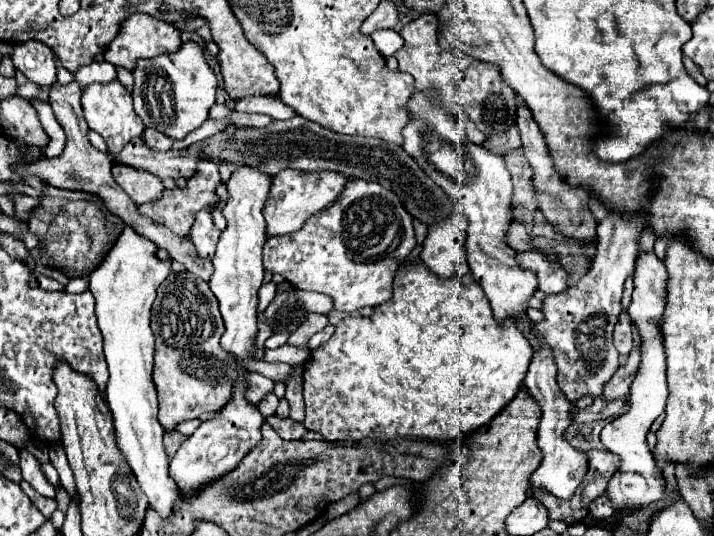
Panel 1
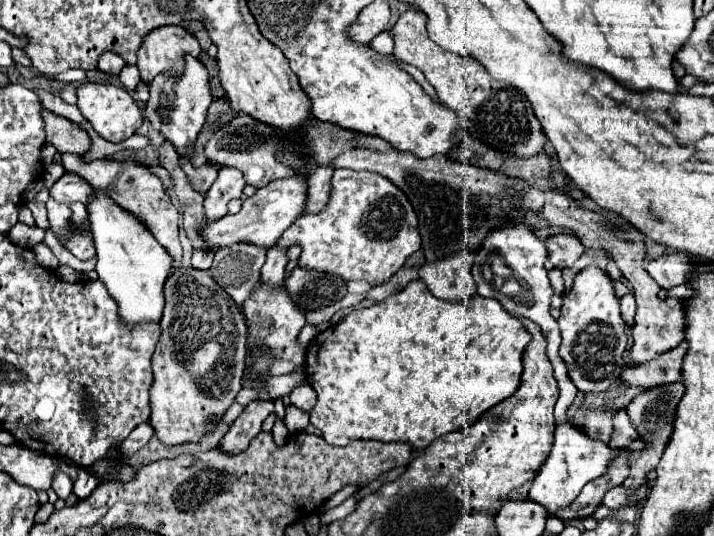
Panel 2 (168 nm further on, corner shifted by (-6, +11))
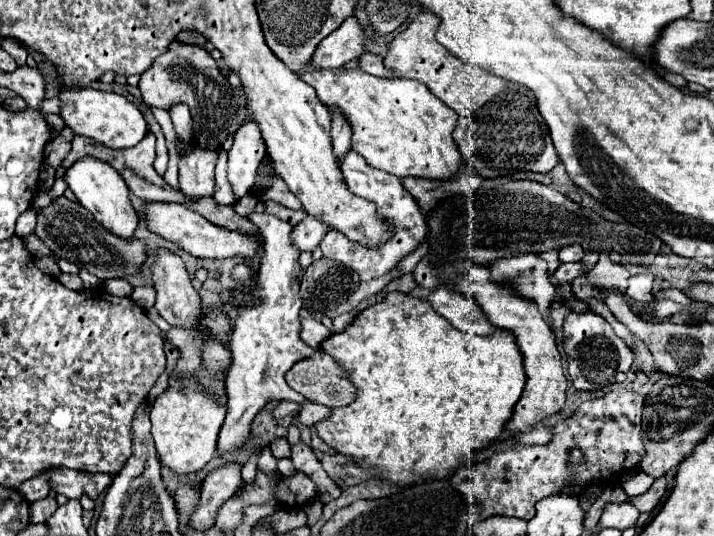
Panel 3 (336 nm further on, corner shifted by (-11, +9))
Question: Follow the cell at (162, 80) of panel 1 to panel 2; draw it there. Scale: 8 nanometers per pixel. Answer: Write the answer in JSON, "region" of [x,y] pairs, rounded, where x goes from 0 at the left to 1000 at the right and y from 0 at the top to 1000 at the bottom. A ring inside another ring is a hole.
{"region":[[[263,103],[258,110],[255,140],[224,136],[224,144],[216,144],[216,151],[210,151],[207,162],[210,162],[210,188],[204,192],[202,218],[213,229],[218,244],[224,244],[232,256],[232,263],[244,271],[249,289],[261,289],[269,267],[275,263],[289,226],[289,211],[300,188],[294,166],[294,136],[289,121],[280,110]]]}

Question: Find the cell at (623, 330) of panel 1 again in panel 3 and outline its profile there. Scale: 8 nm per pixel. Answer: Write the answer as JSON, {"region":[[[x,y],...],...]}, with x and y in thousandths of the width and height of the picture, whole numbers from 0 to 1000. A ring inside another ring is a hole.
{"region":[[[898,509],[898,513],[881,517],[878,550],[884,558],[892,558],[892,562],[912,562],[915,558],[915,547],[912,547],[915,521],[917,521],[915,509]]]}

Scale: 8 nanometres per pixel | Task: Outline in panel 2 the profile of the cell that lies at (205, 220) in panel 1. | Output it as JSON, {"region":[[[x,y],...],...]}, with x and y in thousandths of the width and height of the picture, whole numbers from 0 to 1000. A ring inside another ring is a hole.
{"region":[[[314,312],[305,319],[305,334],[297,341],[286,368],[286,412],[305,412],[319,394],[317,382],[322,371],[336,368],[342,353],[342,330],[328,312]]]}

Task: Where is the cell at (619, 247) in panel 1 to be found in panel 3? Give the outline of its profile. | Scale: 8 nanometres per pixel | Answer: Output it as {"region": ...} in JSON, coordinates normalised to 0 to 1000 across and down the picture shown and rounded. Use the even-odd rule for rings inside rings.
{"region":[[[797,584],[789,599],[789,651],[794,659],[794,692],[800,718],[814,729],[833,729],[856,715],[873,715],[887,677],[887,659],[870,636],[856,606],[836,584]]]}

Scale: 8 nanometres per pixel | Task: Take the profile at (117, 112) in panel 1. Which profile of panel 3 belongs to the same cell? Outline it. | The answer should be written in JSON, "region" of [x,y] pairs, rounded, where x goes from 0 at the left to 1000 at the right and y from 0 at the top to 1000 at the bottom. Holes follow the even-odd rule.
{"region":[[[99,162],[85,170],[83,185],[85,185],[83,218],[88,222],[91,237],[97,237],[105,252],[125,256],[150,278],[181,278],[192,271],[206,248],[206,229],[197,207],[192,203],[189,192],[178,188],[172,177],[136,170],[136,166]]]}

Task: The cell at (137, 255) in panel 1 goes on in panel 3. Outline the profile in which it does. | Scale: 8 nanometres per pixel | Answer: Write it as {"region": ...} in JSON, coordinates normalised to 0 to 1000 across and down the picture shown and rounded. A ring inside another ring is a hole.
{"region":[[[116,293],[108,297],[94,319],[91,319],[91,341],[94,349],[105,360],[105,368],[111,371],[111,379],[130,397],[130,405],[144,416],[144,424],[150,431],[155,431],[164,442],[172,446],[183,446],[189,438],[192,416],[195,416],[195,401],[186,390],[183,375],[181,375],[181,353],[172,341],[172,334],[161,323],[161,315],[133,293]]]}

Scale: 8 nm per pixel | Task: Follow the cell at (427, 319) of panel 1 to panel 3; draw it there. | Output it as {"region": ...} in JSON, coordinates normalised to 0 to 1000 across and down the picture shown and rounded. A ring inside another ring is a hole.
{"region":[[[545,547],[536,565],[514,573],[497,595],[497,603],[489,606],[480,621],[469,621],[461,632],[455,632],[450,651],[458,655],[461,662],[466,662],[475,674],[475,681],[486,692],[489,707],[500,722],[500,744],[492,756],[466,763],[461,782],[444,789],[441,797],[444,797],[447,815],[464,838],[469,838],[475,849],[483,849],[489,856],[489,864],[500,864],[506,875],[525,879],[525,890],[531,897],[542,897],[542,901],[559,905],[559,909],[581,905],[581,901],[587,901],[592,894],[623,894],[634,879],[660,868],[668,856],[668,849],[674,841],[682,841],[688,834],[688,826],[707,804],[707,793],[718,774],[718,759],[730,744],[730,729],[735,722],[732,666],[730,666],[730,655],[727,655],[727,647],[724,647],[716,621],[693,614],[688,629],[660,629],[657,621],[648,621],[648,618],[632,610],[632,603],[626,595],[620,595],[615,584],[609,584],[609,576],[604,573],[601,562],[590,562],[590,558],[581,558],[581,554],[567,550],[567,547]]]}

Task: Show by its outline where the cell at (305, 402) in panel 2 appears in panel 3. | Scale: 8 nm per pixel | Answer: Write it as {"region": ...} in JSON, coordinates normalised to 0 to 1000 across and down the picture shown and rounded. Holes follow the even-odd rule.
{"region":[[[373,396],[354,397],[349,405],[366,433],[368,440],[368,474],[366,479],[366,498],[363,498],[363,513],[360,513],[360,535],[357,535],[357,558],[360,565],[343,576],[335,576],[335,591],[329,595],[329,618],[324,621],[321,632],[321,655],[326,662],[324,685],[318,692],[318,707],[315,707],[315,729],[318,729],[318,774],[312,785],[312,797],[307,804],[307,819],[304,819],[304,841],[307,845],[324,845],[324,841],[335,841],[349,808],[352,808],[352,789],[354,778],[371,759],[371,752],[377,752],[380,744],[405,746],[424,756],[422,767],[422,789],[427,793],[441,793],[452,782],[458,782],[464,774],[464,763],[455,756],[438,756],[430,752],[430,746],[415,729],[409,728],[399,715],[399,696],[424,666],[433,666],[438,659],[438,651],[433,644],[427,644],[419,632],[419,576],[424,573],[422,550],[419,550],[419,521],[416,513],[422,509],[422,494],[419,494],[419,472],[408,461],[408,420],[402,412],[378,401]]]}

